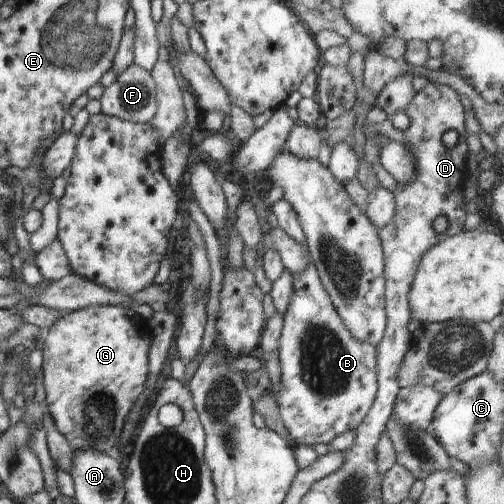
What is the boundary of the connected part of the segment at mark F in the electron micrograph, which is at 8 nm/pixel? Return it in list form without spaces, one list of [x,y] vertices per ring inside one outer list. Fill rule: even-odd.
[[[133,63],[118,75],[116,81],[105,88],[102,98],[102,113],[107,116],[116,116],[120,120],[129,122],[151,123],[157,110],[156,86],[150,72]]]

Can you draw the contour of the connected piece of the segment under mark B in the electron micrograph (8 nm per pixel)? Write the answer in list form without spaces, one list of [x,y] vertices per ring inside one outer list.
[[[311,261],[298,274],[292,274],[292,284],[294,288],[288,312],[283,317],[284,324],[278,346],[282,369],[282,390],[276,395],[279,414],[293,445],[329,444],[336,436],[355,431],[370,411],[377,392],[377,350],[369,343],[352,337],[336,313]]]

